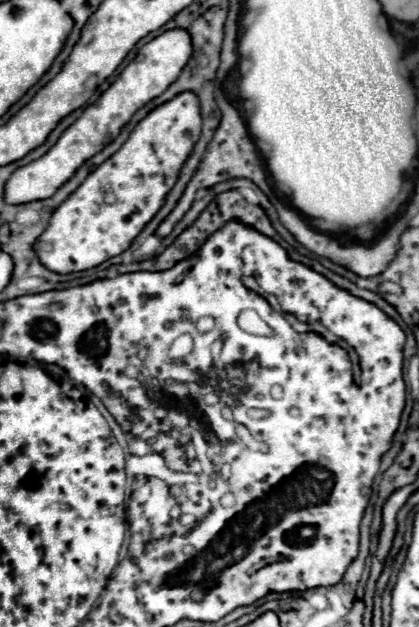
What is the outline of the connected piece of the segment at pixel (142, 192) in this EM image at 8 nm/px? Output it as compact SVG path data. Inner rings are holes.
M182 92L172 100L164 102L162 106L154 108L144 120L136 124L124 146L114 156L110 156L102 166L92 170L88 178L82 182L82 186L54 210L48 228L34 246L40 262L52 272L70 274L96 268L102 262L110 260L112 256L118 256L124 250L128 250L136 236L142 232L142 228L162 208L168 192L178 180L180 168L184 166L184 162L192 154L194 144L200 138L200 130L202 130L200 100L194 92Z

